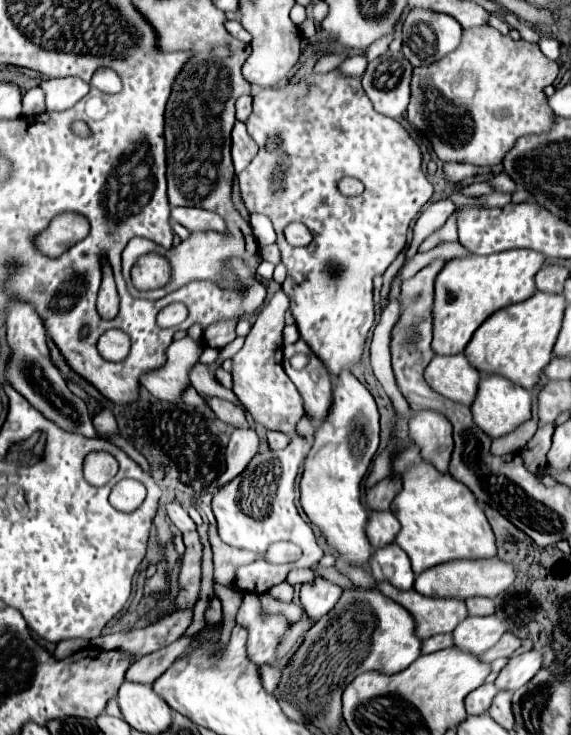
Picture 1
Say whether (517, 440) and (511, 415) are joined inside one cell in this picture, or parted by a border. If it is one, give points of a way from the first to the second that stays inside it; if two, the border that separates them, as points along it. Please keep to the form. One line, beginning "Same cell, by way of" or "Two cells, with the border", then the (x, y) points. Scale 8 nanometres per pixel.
Two cells, with the border (492, 440), (510, 434), (521, 424), (534, 417)

